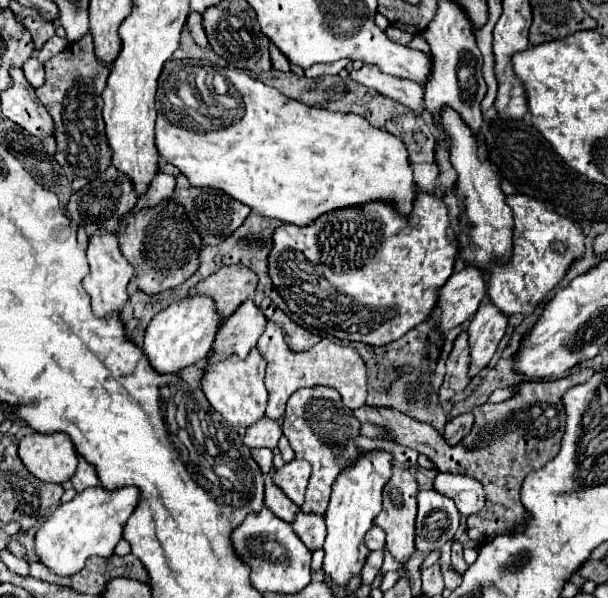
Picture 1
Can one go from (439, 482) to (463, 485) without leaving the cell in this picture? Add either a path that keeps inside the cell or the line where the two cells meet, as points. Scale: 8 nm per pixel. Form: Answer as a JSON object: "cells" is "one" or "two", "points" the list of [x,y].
{"cells":"one","points":[[451,485]]}

